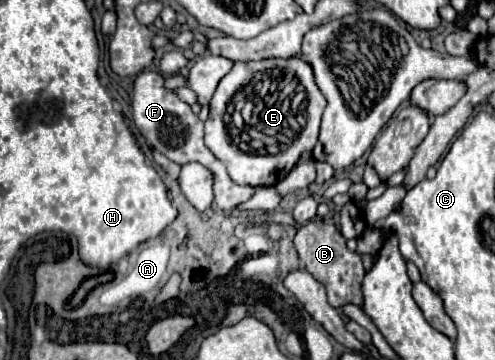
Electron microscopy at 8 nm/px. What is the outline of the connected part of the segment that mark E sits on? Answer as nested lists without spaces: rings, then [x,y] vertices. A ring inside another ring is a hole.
[[[298,56],[292,60],[270,58],[270,60],[258,60],[258,62],[236,62],[230,74],[226,74],[220,80],[210,100],[210,118],[206,120],[206,146],[214,152],[216,158],[220,158],[226,164],[228,174],[236,184],[272,186],[280,182],[294,168],[294,164],[298,162],[304,150],[314,148],[318,140],[318,128],[320,128],[320,118],[324,108],[326,108],[326,98],[322,96],[322,92],[314,82],[312,68],[306,62],[302,62]],[[238,90],[242,92],[246,90],[248,100],[252,100],[252,120],[244,122],[244,130],[248,138],[242,138],[240,132],[230,134],[230,130],[226,130],[226,124],[224,124],[226,108]],[[300,90],[306,90],[306,96],[300,96]],[[294,98],[296,98],[296,108],[292,106]],[[250,152],[256,152],[256,154],[250,154]]]

